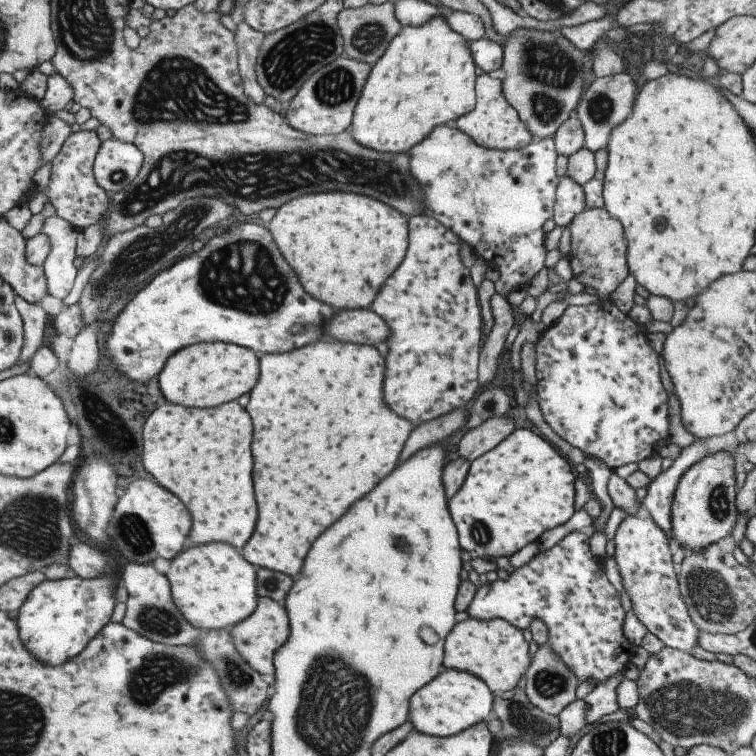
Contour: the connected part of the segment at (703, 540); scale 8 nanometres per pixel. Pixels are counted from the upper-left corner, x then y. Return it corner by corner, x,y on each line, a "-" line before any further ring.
720,451
692,465
678,479
670,505
671,538
686,553
700,552
732,532
739,515
734,502
738,462
737,457

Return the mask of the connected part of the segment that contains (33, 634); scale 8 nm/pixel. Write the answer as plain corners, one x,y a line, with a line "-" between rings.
110,576
43,580
16,612
15,620
23,647
38,661
56,666
73,659
87,642
110,622
115,604
115,584

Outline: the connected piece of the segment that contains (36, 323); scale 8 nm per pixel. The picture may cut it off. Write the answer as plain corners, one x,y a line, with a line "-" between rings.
13,294
13,304
22,321
23,343
17,361
13,364
28,364
33,354
42,346
46,313
39,303
27,303
17,294

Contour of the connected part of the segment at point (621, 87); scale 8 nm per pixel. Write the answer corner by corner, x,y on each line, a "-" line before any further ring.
623,72
609,77
590,77
578,106
572,114
576,116
584,133
584,148
591,153
607,147
609,134
615,126
621,125
632,112
635,101
636,84
629,74

